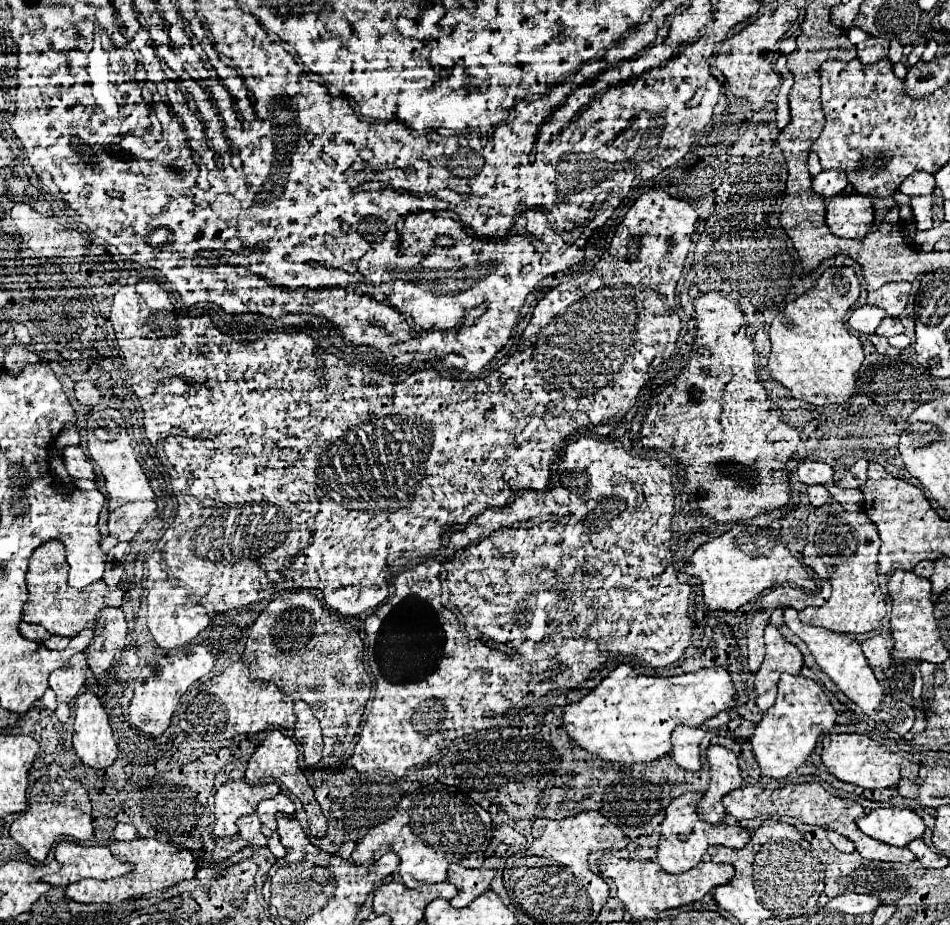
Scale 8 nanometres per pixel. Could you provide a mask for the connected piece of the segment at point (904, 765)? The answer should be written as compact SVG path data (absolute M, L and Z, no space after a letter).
M846 733L846 735L824 735L822 739L822 763L826 765L828 773L844 783L858 785L862 789L886 789L896 787L902 777L910 779L912 783L922 783L918 777L918 765L906 761L898 753L882 749L876 741L866 735Z

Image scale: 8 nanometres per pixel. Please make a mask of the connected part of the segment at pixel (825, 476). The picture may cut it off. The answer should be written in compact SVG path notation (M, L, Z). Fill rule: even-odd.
M806 461L798 467L798 477L804 485L826 485L832 483L832 467L826 463Z

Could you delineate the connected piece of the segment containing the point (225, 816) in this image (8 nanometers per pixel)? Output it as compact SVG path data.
M228 781L216 791L216 825L214 835L236 835L236 819L256 811L262 799L276 797L280 787L276 783L268 785L248 785L246 781Z

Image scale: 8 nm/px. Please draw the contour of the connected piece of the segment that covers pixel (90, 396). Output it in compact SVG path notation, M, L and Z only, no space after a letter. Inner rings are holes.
M78 381L76 387L76 399L82 403L82 405L88 405L88 407L94 407L100 403L100 391L90 383L90 381Z

